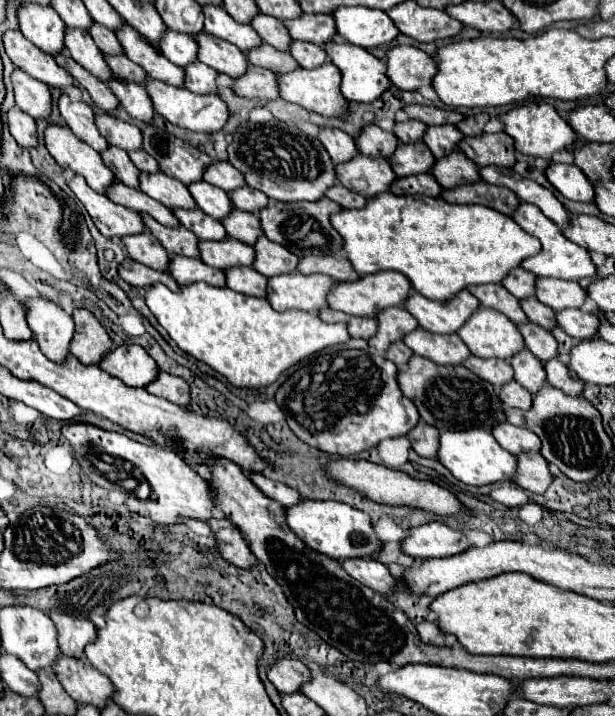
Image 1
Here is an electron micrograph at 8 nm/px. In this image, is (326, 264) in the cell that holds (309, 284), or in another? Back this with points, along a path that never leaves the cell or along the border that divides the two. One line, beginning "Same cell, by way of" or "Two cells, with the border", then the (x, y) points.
Two cells, with the border (296, 270), (299, 273), (302, 273), (303, 275), (322, 273), (323, 275), (328, 275), (332, 280), (334, 280), (335, 283)

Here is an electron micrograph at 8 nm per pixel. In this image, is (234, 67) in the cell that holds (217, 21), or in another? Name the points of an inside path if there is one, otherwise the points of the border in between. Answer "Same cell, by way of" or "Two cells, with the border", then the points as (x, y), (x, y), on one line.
Two cells, with the border (204, 30), (205, 33), (210, 33), (216, 38), (224, 39), (245, 52)

